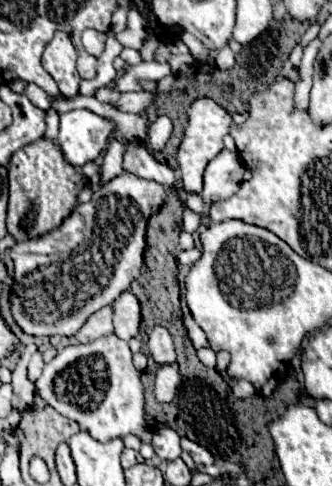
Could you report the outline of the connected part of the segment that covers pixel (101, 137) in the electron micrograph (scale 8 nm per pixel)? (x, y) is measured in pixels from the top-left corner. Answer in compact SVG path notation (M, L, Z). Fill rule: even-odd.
M76 109L60 115L60 131L56 143L70 165L82 167L84 163L96 161L100 157L112 131L112 121L98 117L92 111Z

